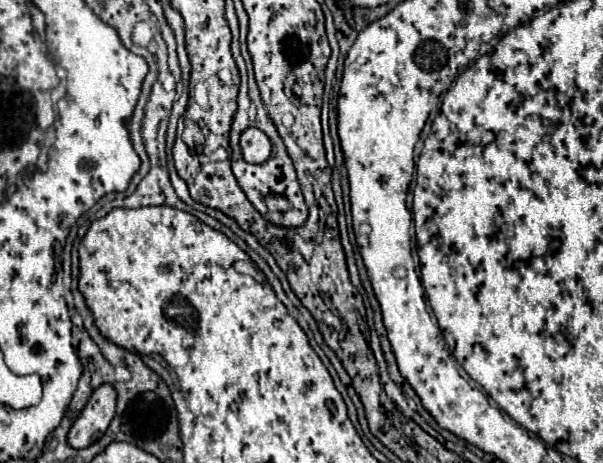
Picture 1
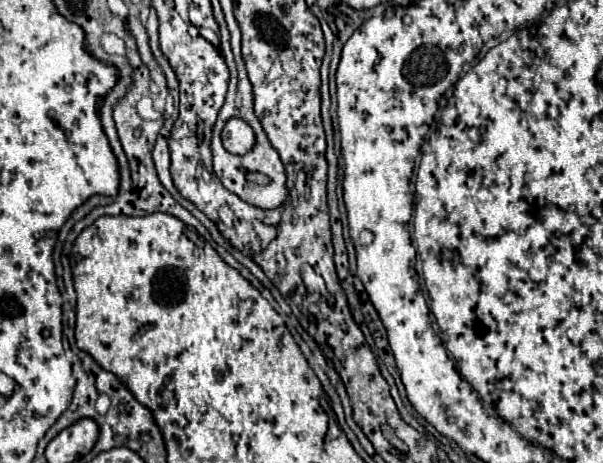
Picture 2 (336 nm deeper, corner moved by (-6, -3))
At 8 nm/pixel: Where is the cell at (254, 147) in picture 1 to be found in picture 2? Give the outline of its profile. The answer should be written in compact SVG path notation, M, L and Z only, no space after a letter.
M232 118L222 130L222 144L230 154L248 154L254 146L254 130L244 120Z

